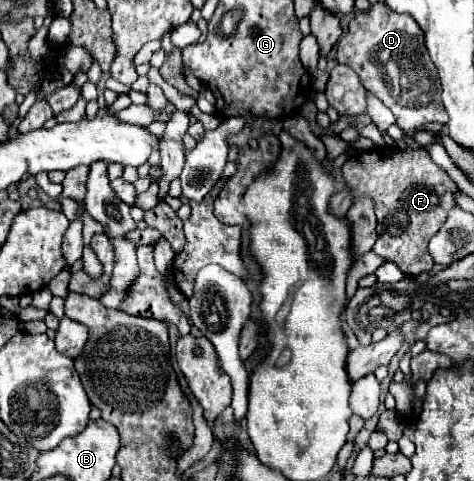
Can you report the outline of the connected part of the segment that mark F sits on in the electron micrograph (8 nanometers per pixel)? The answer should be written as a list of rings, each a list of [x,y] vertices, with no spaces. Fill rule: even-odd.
[[[376,147],[372,151],[356,153],[342,165],[346,185],[354,197],[368,193],[376,203],[378,241],[374,253],[392,261],[408,277],[430,271],[434,261],[428,253],[428,241],[444,225],[446,213],[456,205],[452,191],[456,183],[440,169],[426,151],[402,151],[396,147]]]

